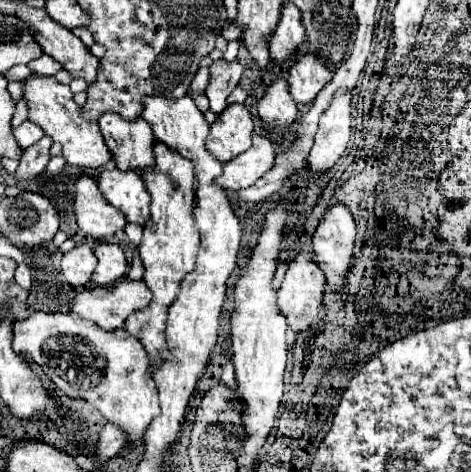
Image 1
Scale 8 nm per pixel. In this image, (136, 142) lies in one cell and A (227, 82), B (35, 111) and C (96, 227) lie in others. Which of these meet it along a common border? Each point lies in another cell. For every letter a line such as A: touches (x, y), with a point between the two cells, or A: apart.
A: apart
B: touches (105, 143)
C: apart

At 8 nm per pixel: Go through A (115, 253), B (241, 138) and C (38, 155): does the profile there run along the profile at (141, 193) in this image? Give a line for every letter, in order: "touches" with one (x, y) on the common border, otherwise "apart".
A: apart
B: apart
C: apart

